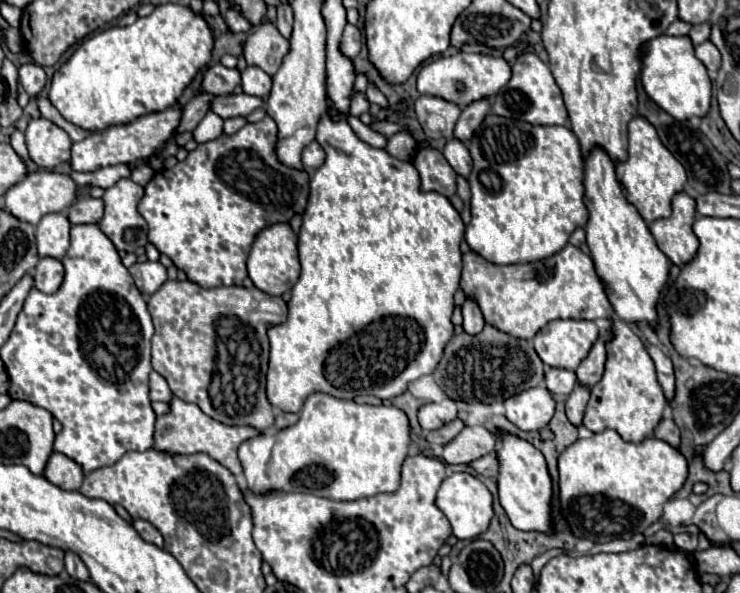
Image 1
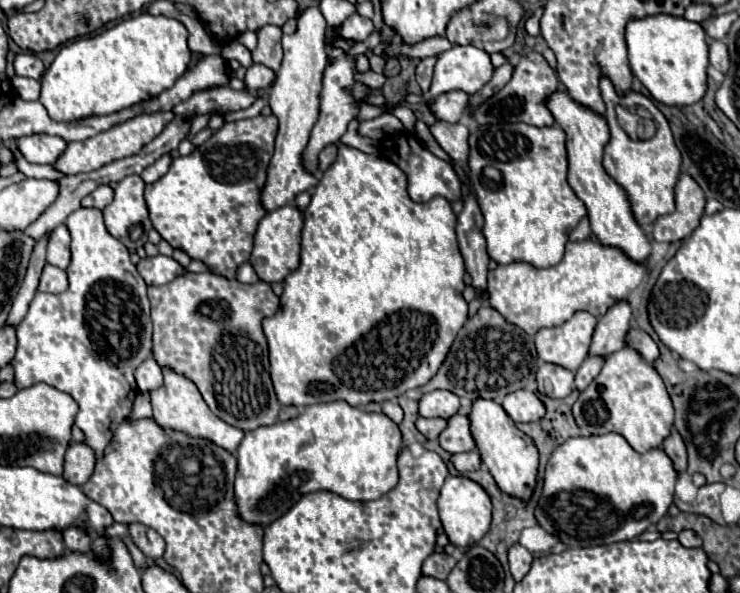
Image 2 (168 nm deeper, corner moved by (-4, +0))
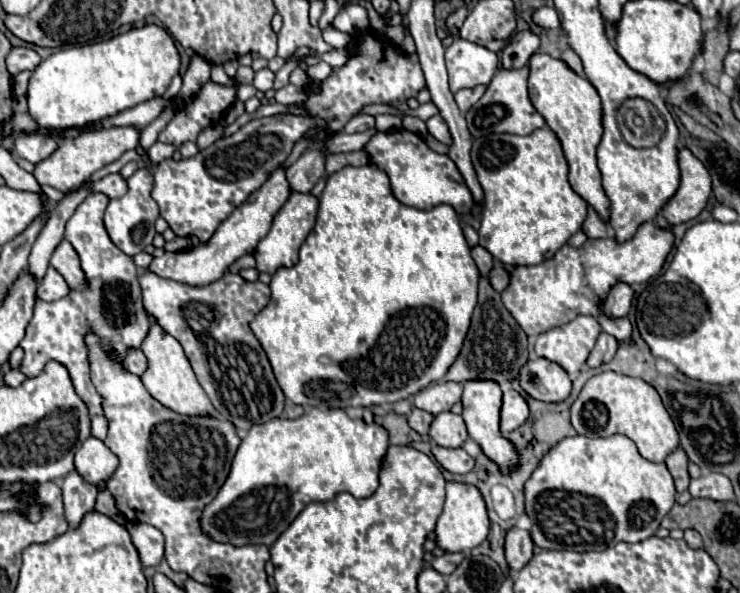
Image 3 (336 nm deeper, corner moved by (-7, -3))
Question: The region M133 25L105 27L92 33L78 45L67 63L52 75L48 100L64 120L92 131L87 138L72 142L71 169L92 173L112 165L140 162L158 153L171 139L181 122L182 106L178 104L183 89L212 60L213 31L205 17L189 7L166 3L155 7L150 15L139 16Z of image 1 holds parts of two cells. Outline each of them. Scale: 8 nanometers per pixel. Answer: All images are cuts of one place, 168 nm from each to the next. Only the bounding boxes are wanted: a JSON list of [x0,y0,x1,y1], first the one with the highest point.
[[48,3,214,132],[71,106,182,173]]

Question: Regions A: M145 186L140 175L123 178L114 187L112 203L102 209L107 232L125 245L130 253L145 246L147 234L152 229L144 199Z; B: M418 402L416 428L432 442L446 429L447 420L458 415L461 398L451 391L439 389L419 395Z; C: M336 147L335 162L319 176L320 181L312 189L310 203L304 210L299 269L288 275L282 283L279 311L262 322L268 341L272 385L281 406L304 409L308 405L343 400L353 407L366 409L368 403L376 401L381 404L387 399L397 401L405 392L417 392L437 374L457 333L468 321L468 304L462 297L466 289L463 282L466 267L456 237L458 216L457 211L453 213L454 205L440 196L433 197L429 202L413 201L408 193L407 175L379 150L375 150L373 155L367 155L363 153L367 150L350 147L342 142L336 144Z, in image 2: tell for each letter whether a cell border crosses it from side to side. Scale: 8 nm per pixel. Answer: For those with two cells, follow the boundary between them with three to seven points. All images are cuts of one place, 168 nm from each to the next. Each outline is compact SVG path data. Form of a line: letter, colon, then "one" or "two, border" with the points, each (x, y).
A: one
B: two, border (419, 416), (439, 417), (446, 420)
C: one

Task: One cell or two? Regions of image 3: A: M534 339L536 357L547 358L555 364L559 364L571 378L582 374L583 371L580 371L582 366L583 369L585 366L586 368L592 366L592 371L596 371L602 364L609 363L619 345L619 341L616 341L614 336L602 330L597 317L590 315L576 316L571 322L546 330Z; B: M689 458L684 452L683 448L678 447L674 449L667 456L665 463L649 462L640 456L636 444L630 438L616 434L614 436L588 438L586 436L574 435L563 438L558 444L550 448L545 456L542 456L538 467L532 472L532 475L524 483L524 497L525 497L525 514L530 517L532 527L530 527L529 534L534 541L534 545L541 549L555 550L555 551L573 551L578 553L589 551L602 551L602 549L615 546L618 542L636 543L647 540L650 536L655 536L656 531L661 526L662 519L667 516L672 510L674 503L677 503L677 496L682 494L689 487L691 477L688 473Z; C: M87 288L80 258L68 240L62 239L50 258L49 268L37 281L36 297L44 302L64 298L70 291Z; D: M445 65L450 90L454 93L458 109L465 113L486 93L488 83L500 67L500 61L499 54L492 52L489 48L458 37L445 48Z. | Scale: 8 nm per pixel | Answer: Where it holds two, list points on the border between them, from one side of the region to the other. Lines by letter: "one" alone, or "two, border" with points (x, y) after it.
A: two, border (602, 330), (597, 335), (594, 345), (589, 352), (586, 365)
B: two, border (665, 463), (673, 480), (677, 495)
C: two, border (49, 265), (60, 274), (71, 290)
D: two, border (486, 85), (479, 83), (472, 87), (461, 87), (454, 93)

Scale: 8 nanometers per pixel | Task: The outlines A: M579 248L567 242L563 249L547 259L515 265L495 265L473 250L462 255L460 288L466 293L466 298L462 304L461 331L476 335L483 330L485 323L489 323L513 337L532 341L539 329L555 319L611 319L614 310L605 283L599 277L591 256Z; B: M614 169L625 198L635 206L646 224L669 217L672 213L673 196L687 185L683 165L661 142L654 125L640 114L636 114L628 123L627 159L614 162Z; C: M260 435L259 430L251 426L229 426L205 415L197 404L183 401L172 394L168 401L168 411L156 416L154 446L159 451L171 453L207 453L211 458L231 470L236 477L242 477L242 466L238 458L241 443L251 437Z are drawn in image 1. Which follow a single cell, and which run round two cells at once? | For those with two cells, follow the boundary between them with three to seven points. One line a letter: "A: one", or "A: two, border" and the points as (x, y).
A: two, border (466, 298), (470, 296), (475, 299), (486, 322)
B: one
C: one

